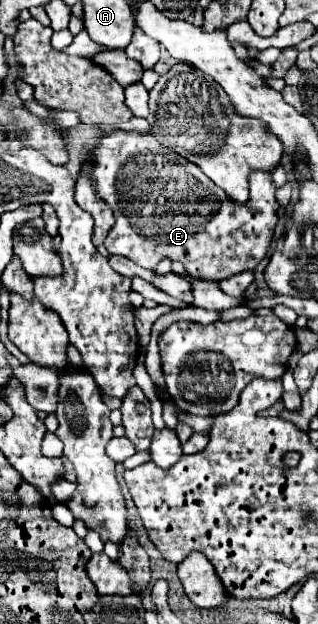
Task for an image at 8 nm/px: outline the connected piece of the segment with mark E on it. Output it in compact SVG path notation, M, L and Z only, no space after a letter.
M113 130L101 138L91 160L97 164L93 170L97 194L111 206L115 214L117 236L105 238L105 248L111 254L127 256L149 270L153 270L163 258L169 258L173 262L181 262L189 276L201 280L221 280L239 274L241 270L255 270L255 266L265 258L271 246L279 210L279 202L275 198L277 186L271 172L253 171L249 177L249 200L239 204L233 202L225 190L213 184L197 164L185 158L177 160L177 154L161 146L151 132L141 134Z

